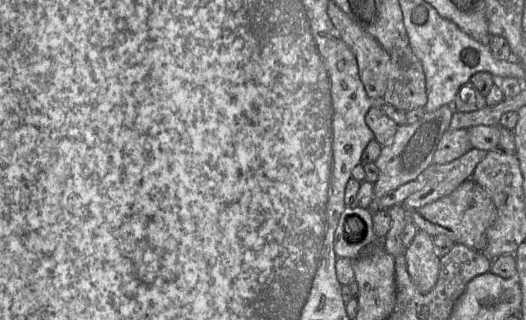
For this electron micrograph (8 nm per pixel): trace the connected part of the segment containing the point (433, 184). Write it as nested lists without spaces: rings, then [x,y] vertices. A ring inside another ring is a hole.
[[[472,148],[461,157],[447,163],[432,163],[423,171],[424,186],[404,200],[404,208],[419,208],[452,193],[470,179],[478,163],[488,151]]]

